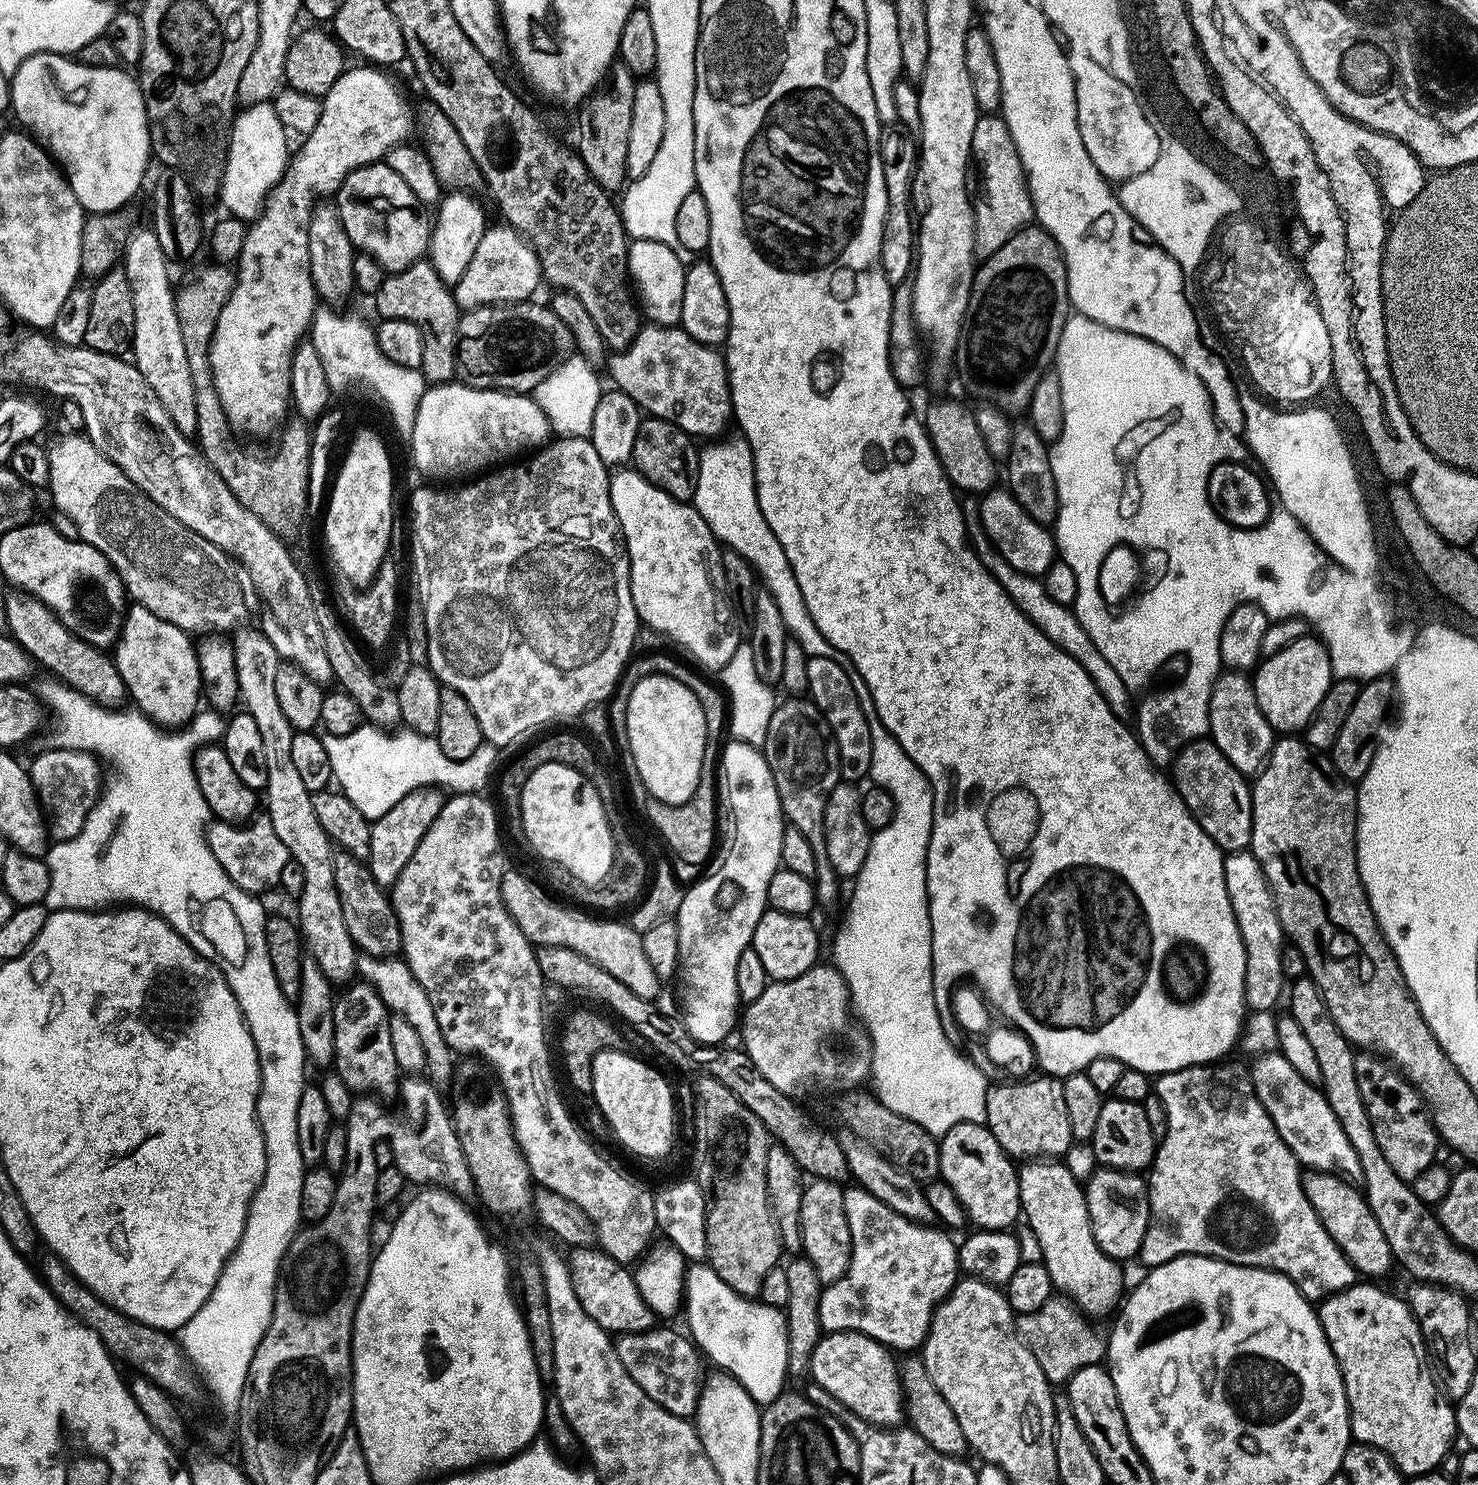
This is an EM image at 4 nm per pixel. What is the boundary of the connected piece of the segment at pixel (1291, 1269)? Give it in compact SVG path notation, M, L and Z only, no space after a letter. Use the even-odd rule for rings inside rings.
M1228 1063L1192 1064L1189 1068L1163 1073L1155 1081L1155 1095L1159 1096L1166 1106L1168 1129L1159 1141L1156 1155L1146 1176L1148 1182L1148 1225L1146 1226L1146 1234L1142 1238L1142 1246L1138 1257L1139 1263L1148 1264L1149 1269L1154 1269L1159 1264L1170 1262L1179 1256L1213 1256L1215 1260L1229 1260L1231 1264L1245 1264L1247 1268L1270 1268L1274 1272L1281 1272L1282 1275L1289 1276L1300 1287L1301 1294L1307 1300L1323 1301L1325 1296L1332 1296L1343 1288L1350 1288L1357 1283L1356 1265L1345 1258L1344 1251L1334 1242L1334 1238L1330 1238L1330 1234L1320 1220L1320 1215L1317 1214L1314 1206L1306 1198L1302 1179L1302 1165L1296 1159L1296 1155L1286 1146L1286 1142L1278 1134L1270 1114L1262 1106L1249 1069L1245 1065L1243 1068L1240 1064Z

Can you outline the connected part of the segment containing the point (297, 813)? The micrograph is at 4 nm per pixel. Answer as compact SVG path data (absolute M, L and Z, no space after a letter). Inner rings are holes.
M237 627L231 637L240 687L239 699L254 718L254 722L258 722L258 730L262 730L262 742L266 745L266 814L271 817L274 830L288 847L291 859L300 863L304 871L304 888L298 897L298 927L309 951L313 952L311 955L320 969L327 974L328 979L333 982L344 979L347 981L347 976L356 968L358 945L346 930L346 922L342 918L342 902L338 898L332 869L333 841L314 814L313 793L310 786L302 782L302 777L294 766L294 757L290 754L290 745L294 743L294 729L286 714L282 712L278 693L274 690L274 677L278 675L278 666L282 658L274 650L267 631L260 629L259 632L256 628L244 627Z

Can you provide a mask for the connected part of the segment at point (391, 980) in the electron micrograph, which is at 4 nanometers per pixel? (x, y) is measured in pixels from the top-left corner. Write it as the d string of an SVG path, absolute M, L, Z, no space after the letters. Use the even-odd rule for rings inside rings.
M386 956L381 959L382 972L376 972L370 977L373 988L383 999L384 1004L391 1011L400 1011L408 1019L422 1041L425 1059L425 1073L436 1084L449 1083L454 1072L456 1056L450 1044L441 1034L438 1026L436 1009L429 1000L424 987L417 982L414 971L409 967L406 960L400 956Z

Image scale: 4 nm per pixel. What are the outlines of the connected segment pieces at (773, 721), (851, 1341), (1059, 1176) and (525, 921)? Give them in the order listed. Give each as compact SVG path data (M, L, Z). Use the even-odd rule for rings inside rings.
M788 698L785 704L784 701L777 703L770 718L768 736L764 739L762 751L774 774L774 782L778 786L787 823L802 830L802 834L806 834L806 840L816 851L819 861L814 877L817 905L821 909L832 908L840 900L842 880L828 860L824 836L824 811L830 790L834 790L834 786L841 783L842 777L838 746L836 739L832 737L828 717L824 715L819 704L808 698Z
M830 1332L821 1335L812 1355L810 1376L830 1395L853 1408L872 1426L896 1426L905 1419L906 1397L898 1360L885 1345L864 1332Z
M1056 1158L1029 1159L1019 1165L1018 1175L1020 1207L1027 1227L1038 1238L1042 1262L1053 1285L1075 1301L1085 1316L1111 1317L1121 1307L1126 1292L1124 1272L1117 1261L1100 1249L1094 1238L1084 1197L1085 1185L1070 1174L1067 1163Z
M505 871L502 878L504 906L516 920L516 925L526 934L533 945L558 944L581 952L600 968L605 968L618 982L622 982L636 996L643 1000L655 1001L660 992L662 981L660 975L650 964L644 949L644 937L635 932L631 923L620 920L599 920L599 915L589 914L583 907L571 908L560 900L555 900L540 884L535 884L528 876L520 872ZM592 915L592 916L587 916Z

